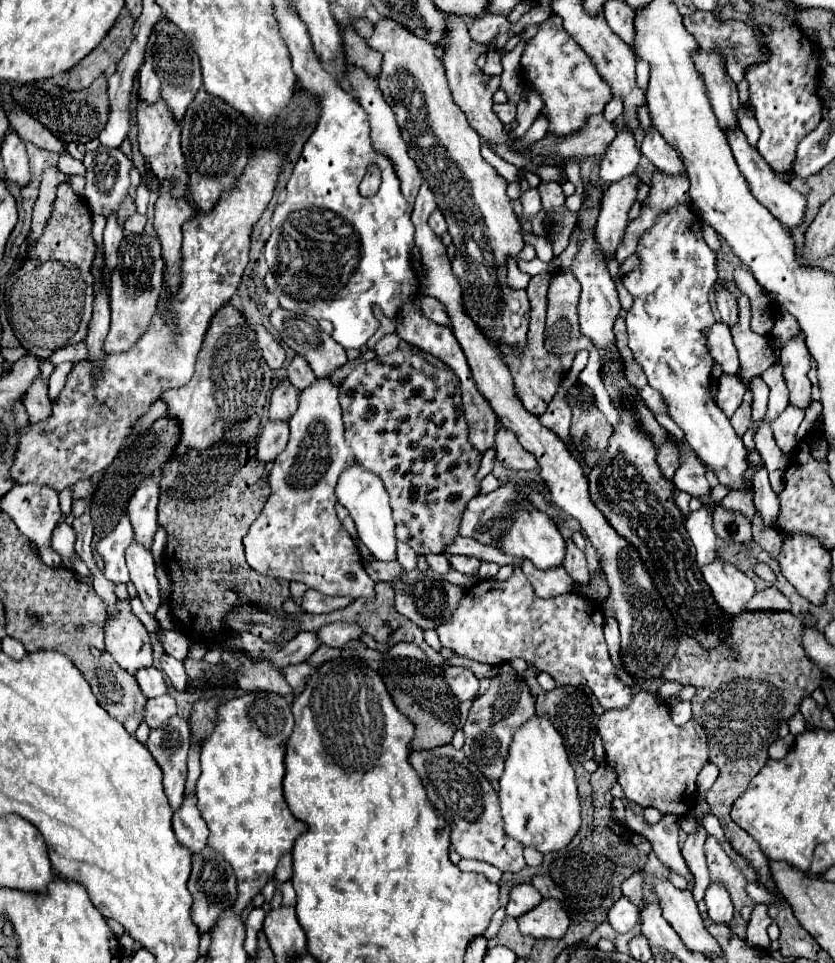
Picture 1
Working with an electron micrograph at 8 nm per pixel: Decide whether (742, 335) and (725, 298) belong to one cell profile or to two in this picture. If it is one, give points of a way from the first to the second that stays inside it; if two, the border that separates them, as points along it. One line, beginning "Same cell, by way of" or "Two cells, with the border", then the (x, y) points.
Two cells, with the border (730, 328), (734, 324), (737, 324), (738, 321), (738, 307), (736, 300), (737, 293)

